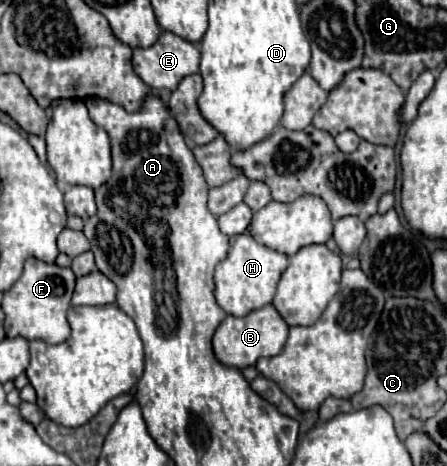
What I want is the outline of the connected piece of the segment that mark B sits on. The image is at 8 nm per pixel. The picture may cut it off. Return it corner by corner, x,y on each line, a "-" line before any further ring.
272,304
252,310
250,314
240,318
228,314
214,334
214,340
212,340
214,354
222,364
242,370
246,366
254,366
256,360
262,356
276,356
286,344
288,330
290,326
284,322
284,318
278,314
278,310

